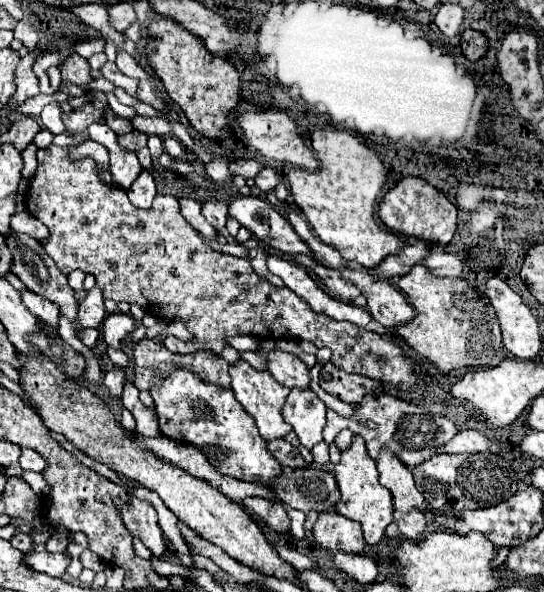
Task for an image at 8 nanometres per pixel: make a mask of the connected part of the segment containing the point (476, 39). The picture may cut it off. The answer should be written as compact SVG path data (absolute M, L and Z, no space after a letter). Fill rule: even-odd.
M465 29L461 35L461 47L467 59L471 61L479 61L481 57L485 57L487 49L489 49L489 41L485 37L485 33L475 31L475 29Z

